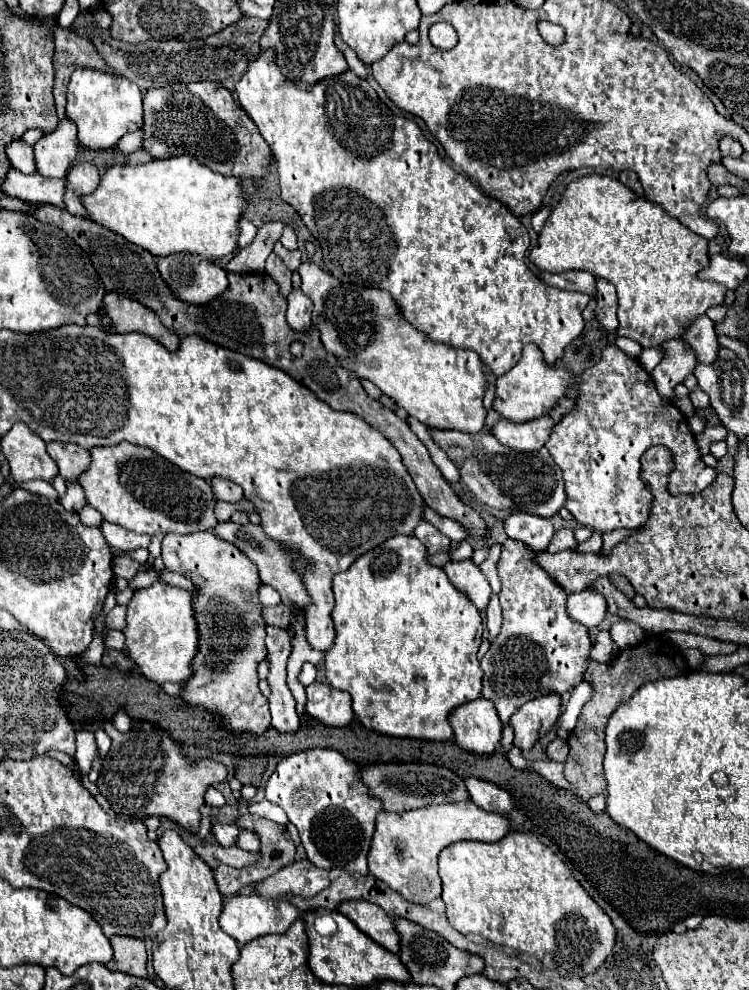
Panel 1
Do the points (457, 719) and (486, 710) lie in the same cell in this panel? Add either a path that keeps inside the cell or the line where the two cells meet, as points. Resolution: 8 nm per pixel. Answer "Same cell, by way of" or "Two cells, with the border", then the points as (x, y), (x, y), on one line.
Same cell, by way of (472, 710)

